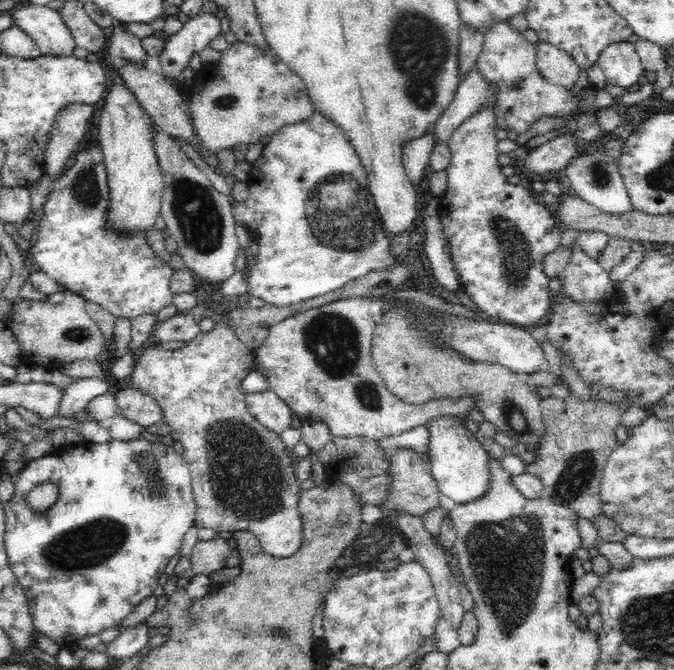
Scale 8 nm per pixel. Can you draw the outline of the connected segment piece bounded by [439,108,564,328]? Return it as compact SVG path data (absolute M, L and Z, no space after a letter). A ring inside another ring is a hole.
M481 108L462 126L458 126L447 140L452 158L445 168L448 187L441 195L439 213L450 245L454 270L460 277L460 288L476 304L482 319L496 320L502 323L518 324L520 327L537 326L542 322L552 304L549 295L549 280L544 274L543 258L560 246L564 228L555 221L554 212L544 206L531 189L519 184L506 182L498 163L495 132L497 123L492 109Z

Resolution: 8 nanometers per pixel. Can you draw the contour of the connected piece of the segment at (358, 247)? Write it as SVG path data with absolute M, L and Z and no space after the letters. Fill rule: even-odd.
M315 111L311 118L306 118L306 120L297 124L284 126L275 134L272 134L271 137L272 140L264 146L261 155L251 164L249 180L247 181L250 188L249 197L245 198L244 202L237 202L237 205L232 205L231 208L234 220L249 230L251 237L253 240L256 240L259 246L256 256L257 261L254 264L250 278L248 278L247 292L249 296L262 298L265 304L273 304L274 306L296 304L296 302L302 302L338 290L347 282L356 280L360 276L368 275L370 272L374 272L374 270L388 270L388 268L396 266L401 261L401 257L396 257L396 254L391 252L391 240L394 236L389 236L381 228L373 196L369 194L366 169L358 153L356 153L356 149L352 147L350 139L348 139L345 131L340 126L337 126L336 123L322 115L322 113Z

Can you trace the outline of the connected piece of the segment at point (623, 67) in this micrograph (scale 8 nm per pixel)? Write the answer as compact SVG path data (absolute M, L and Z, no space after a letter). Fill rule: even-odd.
M629 41L612 43L606 46L597 61L609 84L628 88L637 84L645 68L641 64L635 44Z

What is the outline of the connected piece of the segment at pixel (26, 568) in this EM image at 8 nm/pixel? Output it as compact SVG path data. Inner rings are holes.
M142 438L127 441L110 440L110 442L104 444L86 443L78 446L68 446L59 455L44 456L30 460L26 464L20 474L12 476L12 482L16 489L14 490L14 498L4 506L6 516L4 543L10 568L28 597L29 612L33 619L35 632L40 632L56 644L63 645L66 642L74 642L74 640L84 638L84 636L100 634L106 628L119 625L143 600L146 600L147 596L152 595L152 592L158 586L158 578L164 573L164 568L168 566L170 558L180 551L185 534L191 526L195 526L196 501L194 501L194 487L192 487L192 476L188 461L183 455L177 454L172 445L161 442L154 443ZM144 451L150 451L156 457L158 469L154 475L150 475L148 471L142 471L135 461L136 455ZM47 483L56 485L59 494L56 502L44 514L39 514L32 510L30 506L22 504L36 486Z

